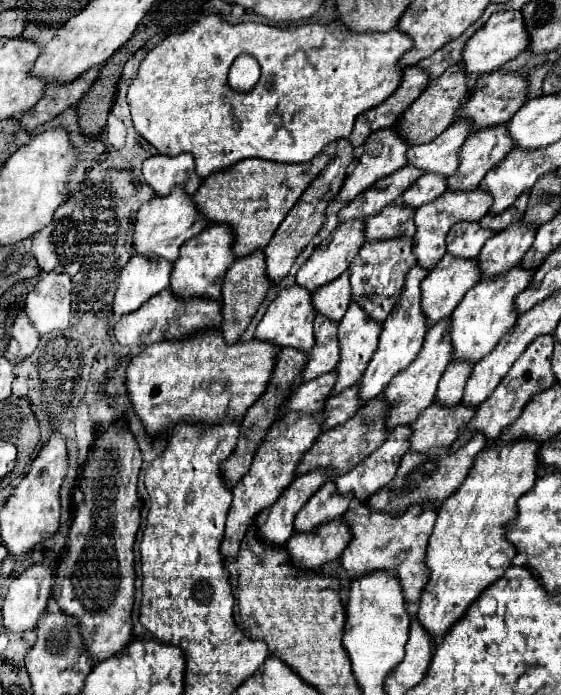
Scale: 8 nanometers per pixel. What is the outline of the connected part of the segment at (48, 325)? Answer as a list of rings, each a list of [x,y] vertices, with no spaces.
[[[40,273],[36,287],[28,293],[24,313],[40,335],[70,325],[72,281],[68,275]]]

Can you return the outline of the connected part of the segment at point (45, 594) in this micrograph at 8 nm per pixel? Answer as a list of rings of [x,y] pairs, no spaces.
[[[30,565],[18,573],[4,597],[4,627],[16,633],[34,629],[48,605],[56,571],[50,565]]]

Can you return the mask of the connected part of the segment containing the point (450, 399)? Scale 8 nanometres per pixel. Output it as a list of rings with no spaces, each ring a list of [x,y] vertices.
[[[464,361],[448,363],[448,367],[438,383],[436,403],[446,405],[446,407],[460,403],[470,373],[472,373],[472,363],[464,363]]]

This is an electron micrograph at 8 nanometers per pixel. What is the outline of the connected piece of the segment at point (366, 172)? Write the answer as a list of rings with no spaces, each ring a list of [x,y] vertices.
[[[386,127],[374,131],[366,143],[364,153],[358,159],[358,165],[352,175],[346,177],[344,187],[336,199],[352,201],[356,195],[366,191],[380,177],[394,173],[406,165],[406,151],[410,143],[398,133],[396,127]]]

